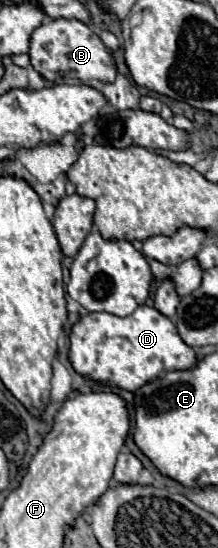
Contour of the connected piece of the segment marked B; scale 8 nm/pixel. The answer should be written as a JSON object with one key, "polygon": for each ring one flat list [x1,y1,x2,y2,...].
{"polygon":[[76,19,44,21,42,27,32,33,28,55,32,67,52,83,62,83,64,77,80,79,82,83,86,83,88,79,108,83,116,75,116,67,112,65,112,53,86,23]]}

